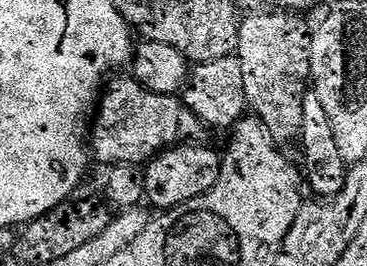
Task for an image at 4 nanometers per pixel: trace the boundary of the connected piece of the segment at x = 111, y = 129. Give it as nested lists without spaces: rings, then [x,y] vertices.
[[[136,87],[136,92],[132,94],[131,100],[122,100],[119,96],[111,96],[107,100],[107,104],[100,103],[97,108],[97,116],[99,112],[99,121],[94,121],[93,127],[89,132],[89,148],[101,163],[106,166],[114,166],[117,164],[138,164],[146,165],[155,159],[156,155],[166,152],[169,147],[171,132],[167,128],[171,128],[175,124],[175,140],[176,145],[190,144],[200,139],[199,135],[205,132],[203,125],[197,118],[197,114],[193,114],[193,110],[189,110],[187,105],[179,102],[176,103],[175,112],[171,108],[167,108],[173,103],[170,96],[159,96],[156,92],[148,92],[146,88]]]

